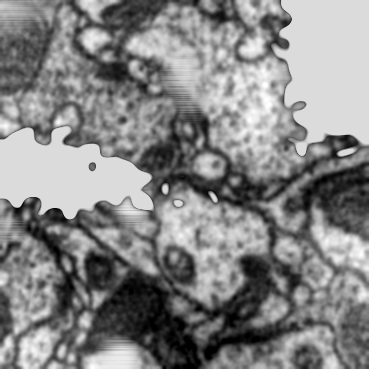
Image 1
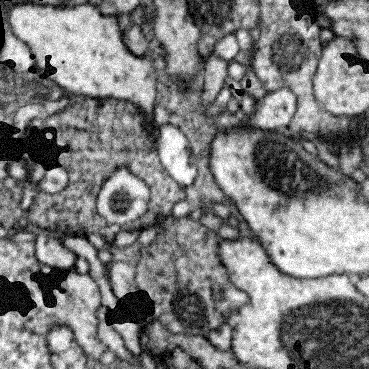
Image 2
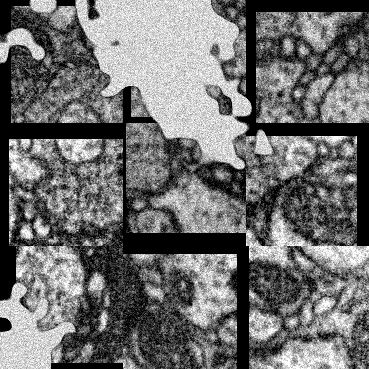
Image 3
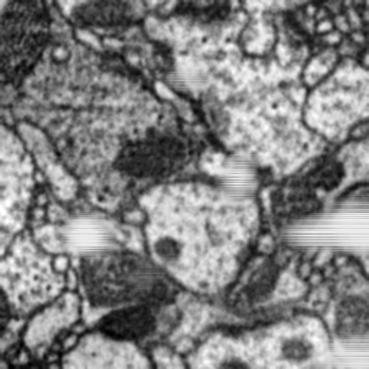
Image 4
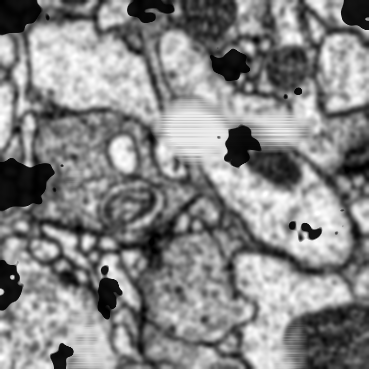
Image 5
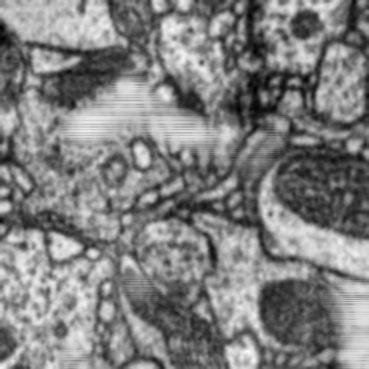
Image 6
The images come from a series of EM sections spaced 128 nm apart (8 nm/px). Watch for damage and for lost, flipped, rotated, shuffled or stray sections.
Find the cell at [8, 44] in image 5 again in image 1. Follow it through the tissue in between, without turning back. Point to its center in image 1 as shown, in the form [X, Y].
[253, 115]

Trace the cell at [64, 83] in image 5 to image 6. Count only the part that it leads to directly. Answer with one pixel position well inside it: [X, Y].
[39, 9]

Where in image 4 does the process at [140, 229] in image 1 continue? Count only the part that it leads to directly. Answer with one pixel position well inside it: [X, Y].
[136, 216]

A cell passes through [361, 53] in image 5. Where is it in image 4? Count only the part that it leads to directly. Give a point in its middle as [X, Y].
[347, 98]

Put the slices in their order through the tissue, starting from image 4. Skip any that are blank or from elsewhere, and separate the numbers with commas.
4, 1, 3, 6, 2, 5

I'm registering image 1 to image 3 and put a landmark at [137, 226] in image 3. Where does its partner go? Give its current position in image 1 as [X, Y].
[135, 239]

